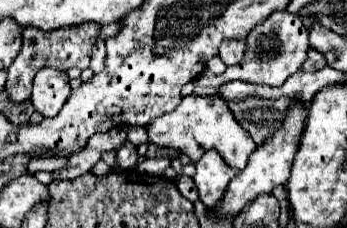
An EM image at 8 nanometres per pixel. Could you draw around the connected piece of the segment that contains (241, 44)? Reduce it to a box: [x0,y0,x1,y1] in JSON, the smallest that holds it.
[219,41,245,65]

